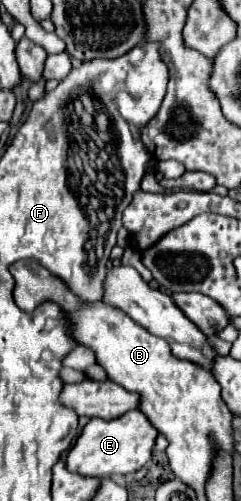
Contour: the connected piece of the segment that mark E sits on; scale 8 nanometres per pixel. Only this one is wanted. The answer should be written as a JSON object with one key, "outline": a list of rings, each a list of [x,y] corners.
{"outline":[[[127,411],[119,419],[91,419],[81,435],[77,437],[75,445],[67,455],[67,469],[85,477],[103,477],[103,475],[127,475],[141,469],[149,459],[157,439],[157,429],[149,423],[149,419],[139,411]]]}

